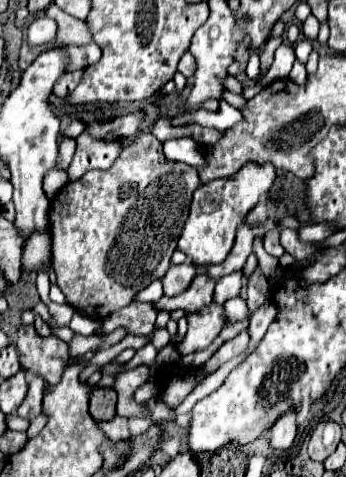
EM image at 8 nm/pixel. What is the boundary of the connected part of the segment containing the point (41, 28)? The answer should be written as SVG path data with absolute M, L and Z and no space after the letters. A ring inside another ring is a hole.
M40 16L28 28L28 44L32 46L48 46L56 38L56 22Z

